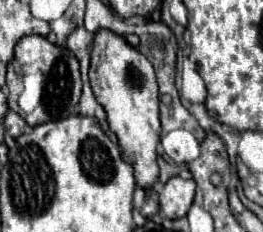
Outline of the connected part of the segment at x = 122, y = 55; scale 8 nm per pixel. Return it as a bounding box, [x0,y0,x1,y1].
[90,30,160,188]

